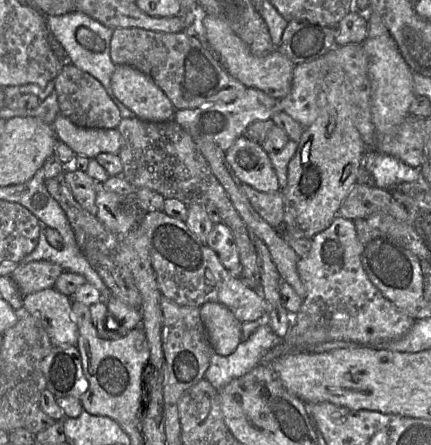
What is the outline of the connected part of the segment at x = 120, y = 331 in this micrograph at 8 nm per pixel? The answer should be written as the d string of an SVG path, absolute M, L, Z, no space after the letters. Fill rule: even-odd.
M113 294L104 300L111 314L106 319L106 328L109 327L111 339L122 338L131 330L142 327L143 317L140 310L125 304Z

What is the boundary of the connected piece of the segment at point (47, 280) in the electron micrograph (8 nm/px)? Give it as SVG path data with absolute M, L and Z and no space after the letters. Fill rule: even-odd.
M39 260L18 264L10 277L22 295L26 296L44 289L54 288L57 278L63 272L64 269L61 266L46 260Z

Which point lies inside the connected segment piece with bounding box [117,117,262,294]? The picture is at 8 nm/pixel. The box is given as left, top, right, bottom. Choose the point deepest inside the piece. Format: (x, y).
(162, 156)

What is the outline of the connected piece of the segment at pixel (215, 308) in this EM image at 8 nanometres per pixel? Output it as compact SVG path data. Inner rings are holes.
M218 302L205 303L200 312L214 352L220 356L231 355L242 341L242 322Z

